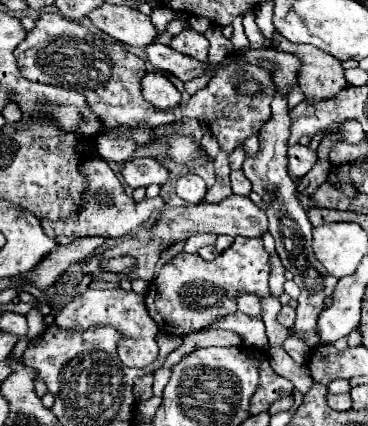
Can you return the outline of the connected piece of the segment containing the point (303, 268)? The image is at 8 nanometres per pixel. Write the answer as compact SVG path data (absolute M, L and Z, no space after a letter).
M274 86L274 100L270 104L272 118L260 128L260 150L254 158L246 158L242 164L244 176L252 182L252 190L262 198L262 208L268 216L268 230L274 236L276 252L284 264L286 270L294 274L294 282L302 288L302 294L298 296L298 318L296 318L296 332L294 336L302 338L304 332L314 330L318 314L324 306L324 300L332 296L338 278L328 276L326 268L316 260L312 252L312 224L306 216L306 210L302 208L298 200L296 186L292 178L286 172L286 148L288 148L288 132L290 132L290 116L286 106L286 96Z

